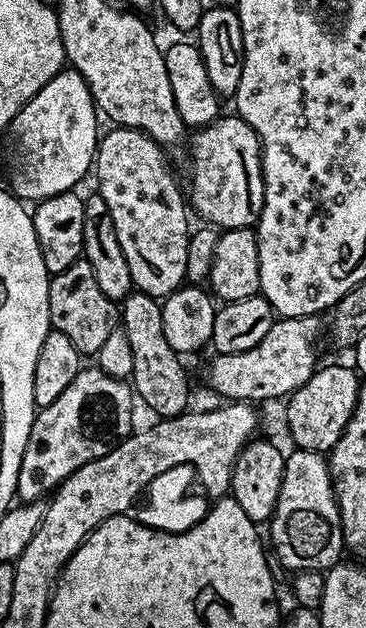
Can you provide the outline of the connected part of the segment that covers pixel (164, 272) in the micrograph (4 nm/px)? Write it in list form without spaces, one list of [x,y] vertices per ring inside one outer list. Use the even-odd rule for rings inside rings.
[[[113,127],[110,130],[97,143],[96,192],[103,203],[107,203],[107,211],[111,211],[115,236],[119,238],[119,247],[123,247],[127,271],[131,271],[133,289],[164,299],[182,288],[186,280],[191,234],[187,201],[181,198],[181,189],[169,170],[166,150],[157,145],[155,139],[138,129]]]

